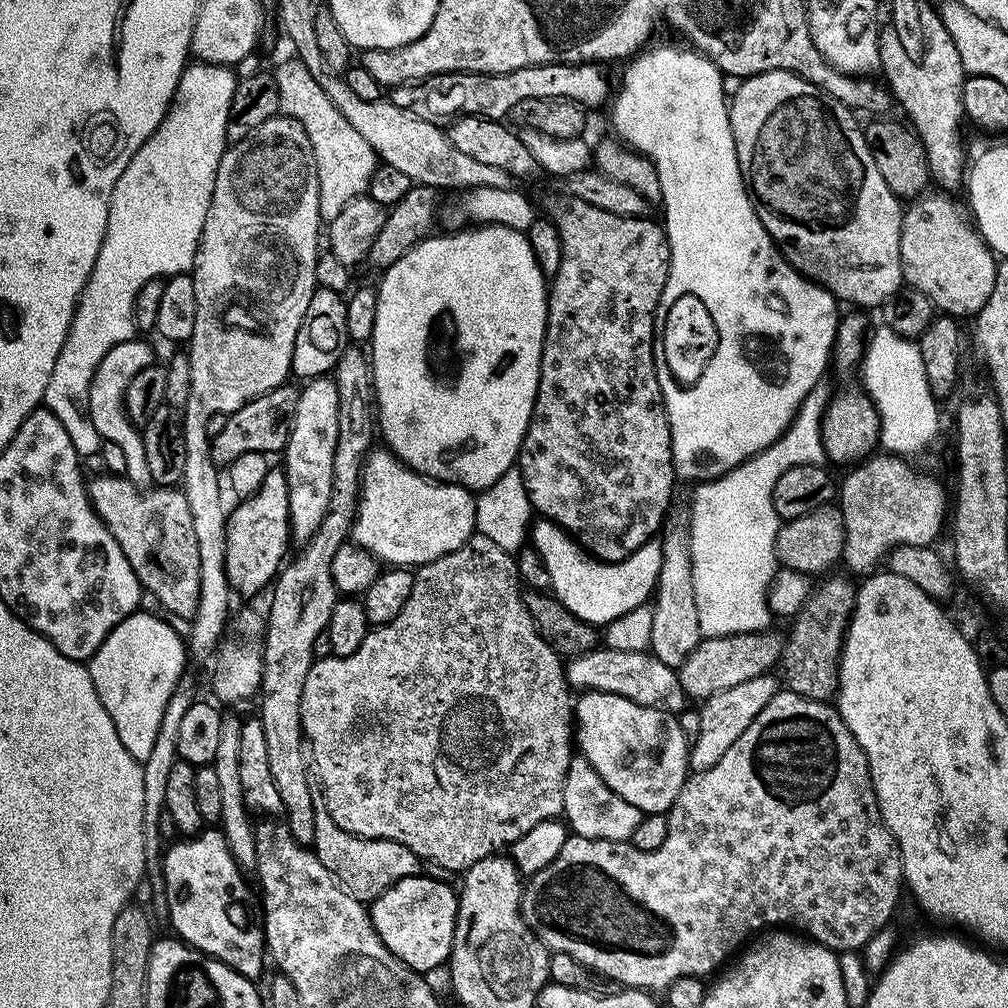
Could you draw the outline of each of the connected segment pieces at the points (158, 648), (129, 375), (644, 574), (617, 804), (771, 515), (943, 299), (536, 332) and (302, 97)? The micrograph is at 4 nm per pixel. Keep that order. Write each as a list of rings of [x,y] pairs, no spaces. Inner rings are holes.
[[[137,610],[123,619],[86,664],[94,690],[98,690],[98,698],[102,698],[106,714],[110,714],[110,722],[114,722],[114,730],[118,730],[122,746],[126,746],[132,757],[141,762],[150,758],[158,726],[162,726],[162,714],[177,686],[185,679],[184,666],[188,663],[188,651],[181,633],[179,636],[166,621],[144,611]]]
[[[133,338],[114,346],[102,362],[98,362],[98,370],[94,370],[94,378],[90,384],[90,402],[88,413],[90,420],[94,422],[94,430],[98,430],[101,441],[114,442],[122,450],[126,457],[126,470],[124,476],[138,488],[147,489],[152,484],[150,478],[150,465],[146,463],[146,446],[141,429],[133,424],[128,417],[128,411],[124,405],[126,390],[130,382],[134,382],[134,374],[142,374],[154,363],[152,348],[144,338]]]
[[[537,519],[530,528],[530,544],[536,553],[546,562],[546,570],[550,570],[552,579],[551,591],[557,600],[560,600],[580,620],[585,620],[593,626],[606,626],[611,620],[616,620],[622,614],[633,612],[635,608],[643,608],[653,599],[658,582],[658,574],[662,570],[663,543],[659,539],[647,540],[634,554],[625,560],[598,560],[595,556],[584,551],[564,529],[559,528],[553,520]]]
[[[579,754],[573,755],[570,766],[566,770],[562,802],[564,803],[563,819],[567,827],[582,838],[631,841],[634,829],[638,827],[638,822],[642,822],[645,815],[638,810],[638,806],[630,806],[626,798],[614,794],[614,790],[610,790],[606,782],[602,782],[600,775],[592,769],[588,759]]]
[[[819,391],[811,392],[803,400],[799,410],[796,411],[795,418],[792,419],[791,426],[766,450],[762,450],[758,455],[750,457],[746,462],[742,462],[738,467],[730,470],[726,474],[722,474],[717,480],[706,480],[695,485],[696,493],[692,496],[692,525],[689,523],[686,531],[688,534],[690,554],[692,555],[692,577],[694,578],[694,598],[698,602],[698,622],[700,623],[700,631],[705,637],[729,636],[735,632],[751,632],[753,630],[764,630],[769,627],[768,616],[770,617],[770,609],[768,606],[768,589],[772,587],[772,579],[776,577],[778,571],[776,532],[782,523],[780,517],[777,516],[774,510],[774,502],[772,501],[774,482],[778,482],[778,478],[782,478],[782,474],[786,474],[786,470],[790,470],[790,466],[825,463],[826,457],[824,447],[822,446],[822,438],[820,437],[820,421],[824,415],[826,404],[823,399],[820,401],[820,395],[821,393]]]
[[[944,190],[932,191],[925,191],[903,209],[900,261],[904,284],[922,290],[937,313],[975,318],[994,290],[997,257],[980,237],[962,204],[960,209],[959,202],[952,197],[955,195]]]
[[[501,224],[469,226],[463,230],[452,230],[448,236],[433,234],[418,246],[414,246],[394,266],[383,269],[384,276],[378,283],[378,318],[374,318],[374,334],[370,341],[370,363],[372,365],[372,386],[374,404],[378,409],[378,432],[389,452],[395,454],[408,468],[446,484],[457,484],[469,490],[490,488],[504,471],[517,463],[520,447],[528,429],[534,410],[540,359],[544,345],[544,331],[548,321],[548,289],[542,270],[530,250],[525,233],[507,228]]]
[[[298,58],[277,65],[274,78],[278,82],[281,113],[299,121],[314,148],[315,165],[318,166],[319,214],[321,221],[328,223],[338,216],[346,202],[367,191],[378,166],[377,154],[330,102],[320,84]]]

